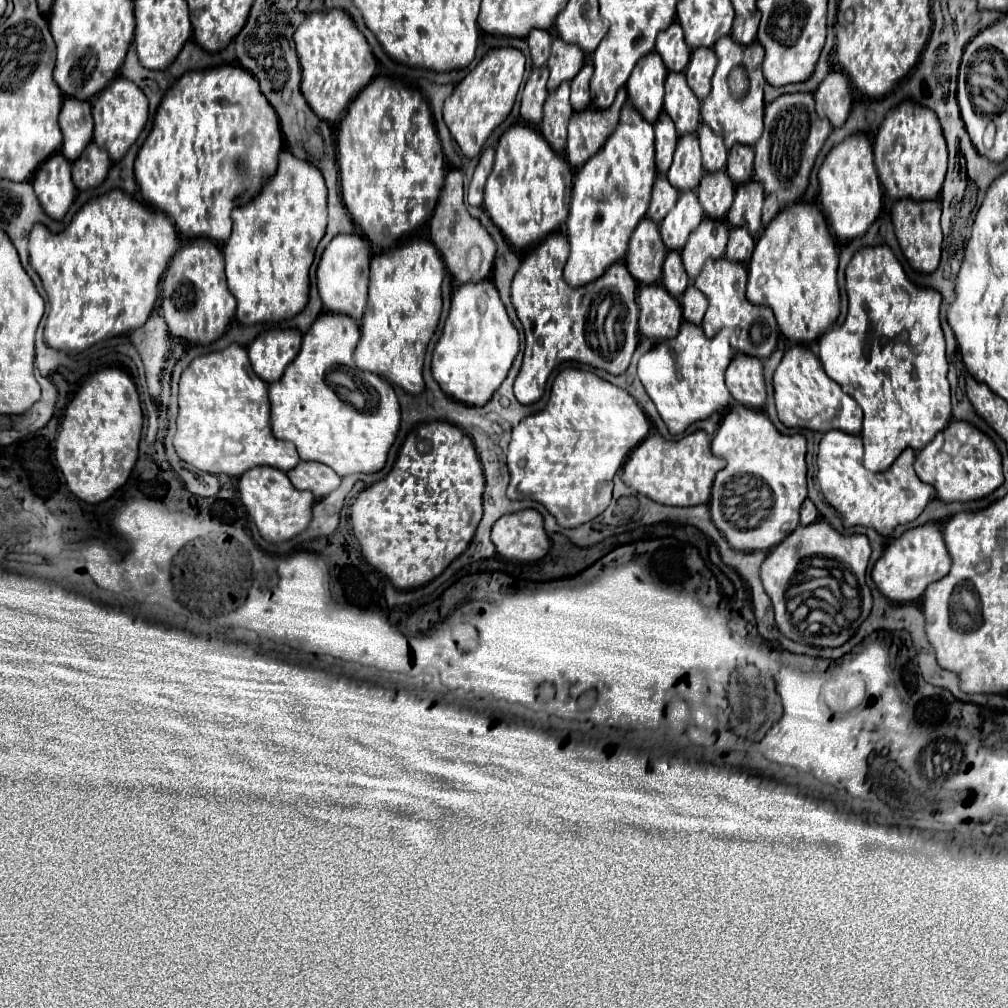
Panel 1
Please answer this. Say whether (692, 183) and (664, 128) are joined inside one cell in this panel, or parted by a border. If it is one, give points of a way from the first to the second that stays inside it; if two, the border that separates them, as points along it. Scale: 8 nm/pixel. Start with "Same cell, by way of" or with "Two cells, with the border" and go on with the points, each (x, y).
Two cells, with the border (666, 174), (669, 171), (669, 168), (671, 167), (679, 136)

